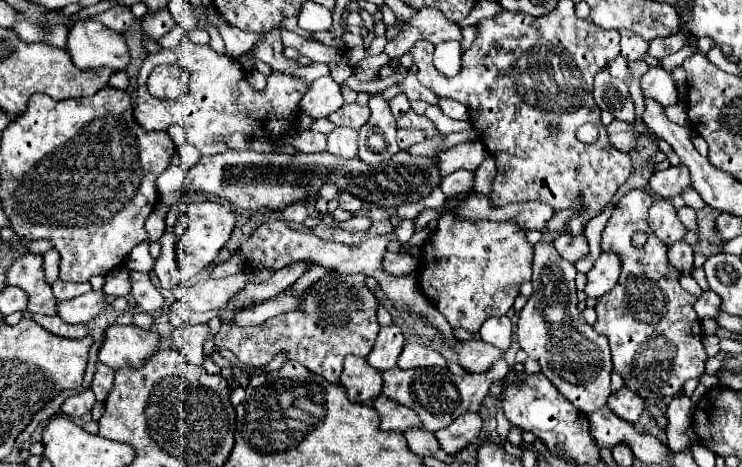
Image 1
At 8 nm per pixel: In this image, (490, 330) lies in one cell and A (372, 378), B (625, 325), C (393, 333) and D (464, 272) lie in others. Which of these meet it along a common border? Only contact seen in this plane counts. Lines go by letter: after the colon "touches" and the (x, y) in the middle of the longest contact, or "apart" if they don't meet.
A: apart
B: apart
C: apart
D: touches (488, 318)

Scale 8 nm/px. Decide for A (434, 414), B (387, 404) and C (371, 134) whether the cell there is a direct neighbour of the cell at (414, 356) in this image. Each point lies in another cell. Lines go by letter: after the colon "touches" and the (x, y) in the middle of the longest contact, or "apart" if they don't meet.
A: touches (422, 366)
B: apart
C: apart

